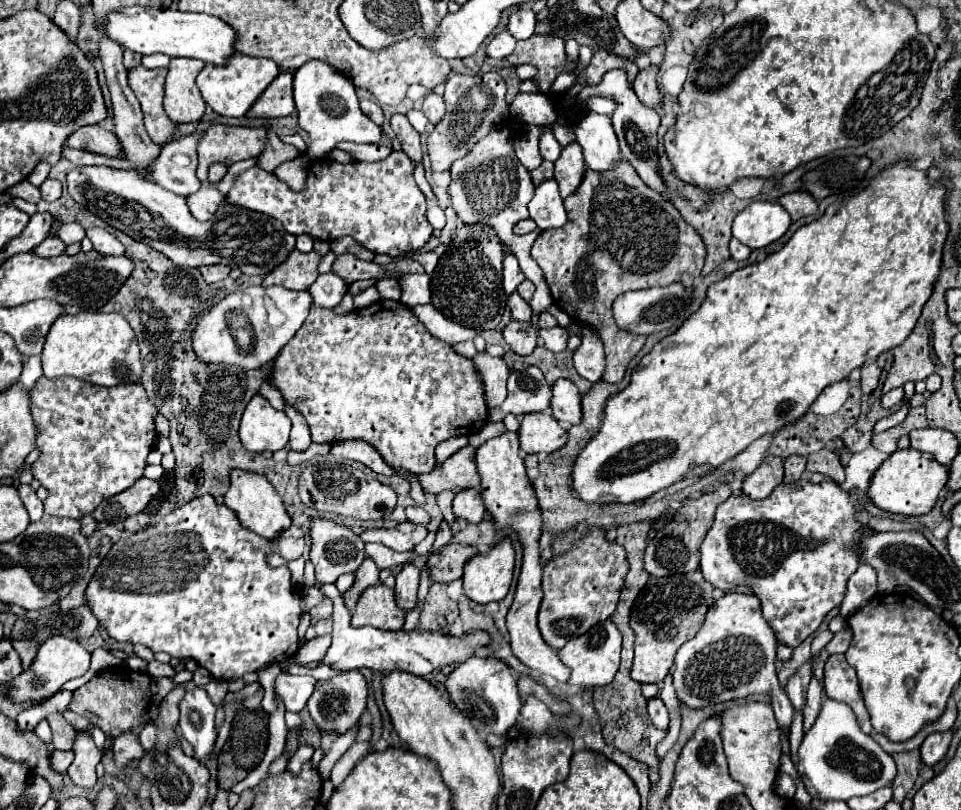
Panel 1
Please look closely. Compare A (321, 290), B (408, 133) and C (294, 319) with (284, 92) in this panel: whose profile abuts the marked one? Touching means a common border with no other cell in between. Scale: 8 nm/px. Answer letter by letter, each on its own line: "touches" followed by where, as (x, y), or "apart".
A: apart
B: apart
C: apart

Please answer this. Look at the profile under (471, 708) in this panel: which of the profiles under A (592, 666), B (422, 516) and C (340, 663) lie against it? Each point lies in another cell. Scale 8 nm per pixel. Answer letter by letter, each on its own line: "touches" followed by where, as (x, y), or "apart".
A: apart
B: apart
C: touches (467, 660)

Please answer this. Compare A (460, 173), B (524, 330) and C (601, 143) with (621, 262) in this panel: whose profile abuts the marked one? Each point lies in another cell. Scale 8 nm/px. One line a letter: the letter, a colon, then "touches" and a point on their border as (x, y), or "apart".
A: touches (540, 268)
B: apart
C: touches (604, 171)

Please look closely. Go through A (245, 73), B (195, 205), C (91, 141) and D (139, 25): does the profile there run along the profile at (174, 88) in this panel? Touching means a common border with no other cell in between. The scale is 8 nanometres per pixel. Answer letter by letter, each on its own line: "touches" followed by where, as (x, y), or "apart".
A: touches (198, 87)
B: apart
C: apart
D: touches (189, 57)

